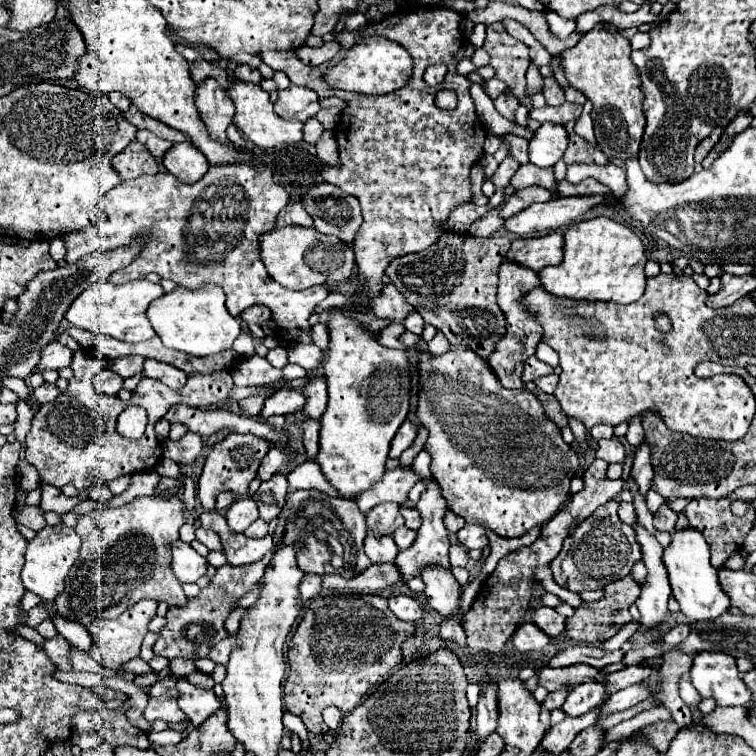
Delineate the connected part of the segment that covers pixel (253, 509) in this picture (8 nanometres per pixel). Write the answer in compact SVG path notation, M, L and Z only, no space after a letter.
M250 497L236 499L226 511L226 519L228 519L228 527L232 531L244 533L244 529L248 529L258 519L258 507L256 507L254 499L250 499Z

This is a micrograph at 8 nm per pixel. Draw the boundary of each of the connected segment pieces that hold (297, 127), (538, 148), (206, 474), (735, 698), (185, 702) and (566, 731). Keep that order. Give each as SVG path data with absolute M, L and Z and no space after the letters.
M236 83L228 89L228 97L232 99L236 113L234 113L234 125L258 147L278 147L278 145L292 145L302 141L302 123L300 121L286 121L274 113L274 107L270 103L270 97L260 85L252 83Z
M544 123L534 139L530 139L530 161L538 167L554 167L568 147L568 133L564 125Z
M228 433L220 443L216 443L206 459L204 471L198 481L198 499L204 511L214 511L216 497L222 491L230 491L234 495L246 495L250 481L256 477L262 457L268 453L270 443L256 435L242 435L242 433Z
M698 653L690 677L700 697L712 697L718 707L746 705L752 699L750 689L738 677L736 659L724 653Z
M182 679L178 683L178 691L180 691L178 705L188 715L190 723L194 727L200 727L210 715L218 713L218 709L220 709L220 701L216 699L212 689L194 687L192 683L188 683L188 679L186 681Z
M600 705L580 717L566 717L560 725L554 725L542 739L542 745L546 747L546 751L550 755L558 755L562 751L566 751L566 747L574 741L574 737L596 723L596 717L600 715Z

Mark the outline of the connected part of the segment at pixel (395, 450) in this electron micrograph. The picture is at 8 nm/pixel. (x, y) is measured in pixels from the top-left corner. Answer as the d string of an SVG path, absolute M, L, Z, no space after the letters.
M406 419L406 421L402 423L402 427L398 429L398 433L394 435L394 439L392 439L390 457L392 457L392 459L398 459L398 457L414 443L416 435L418 435L418 425Z

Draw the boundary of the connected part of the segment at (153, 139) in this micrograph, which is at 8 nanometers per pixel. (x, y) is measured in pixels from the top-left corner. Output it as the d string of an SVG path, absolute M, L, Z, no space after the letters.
M138 131L138 137L136 137L136 139L138 139L156 159L160 159L160 157L166 153L166 149L172 147L170 141L164 141L164 139L156 137L152 131Z

